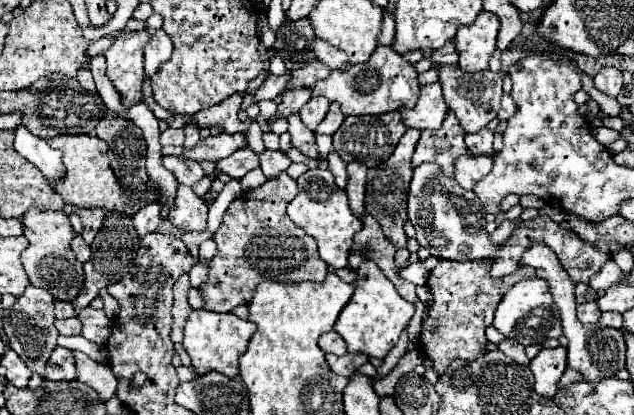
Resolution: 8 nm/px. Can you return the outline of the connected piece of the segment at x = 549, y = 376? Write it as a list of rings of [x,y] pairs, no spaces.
[[[541,349],[531,361],[531,371],[535,377],[535,391],[543,397],[553,397],[559,389],[559,379],[567,369],[567,349]]]

